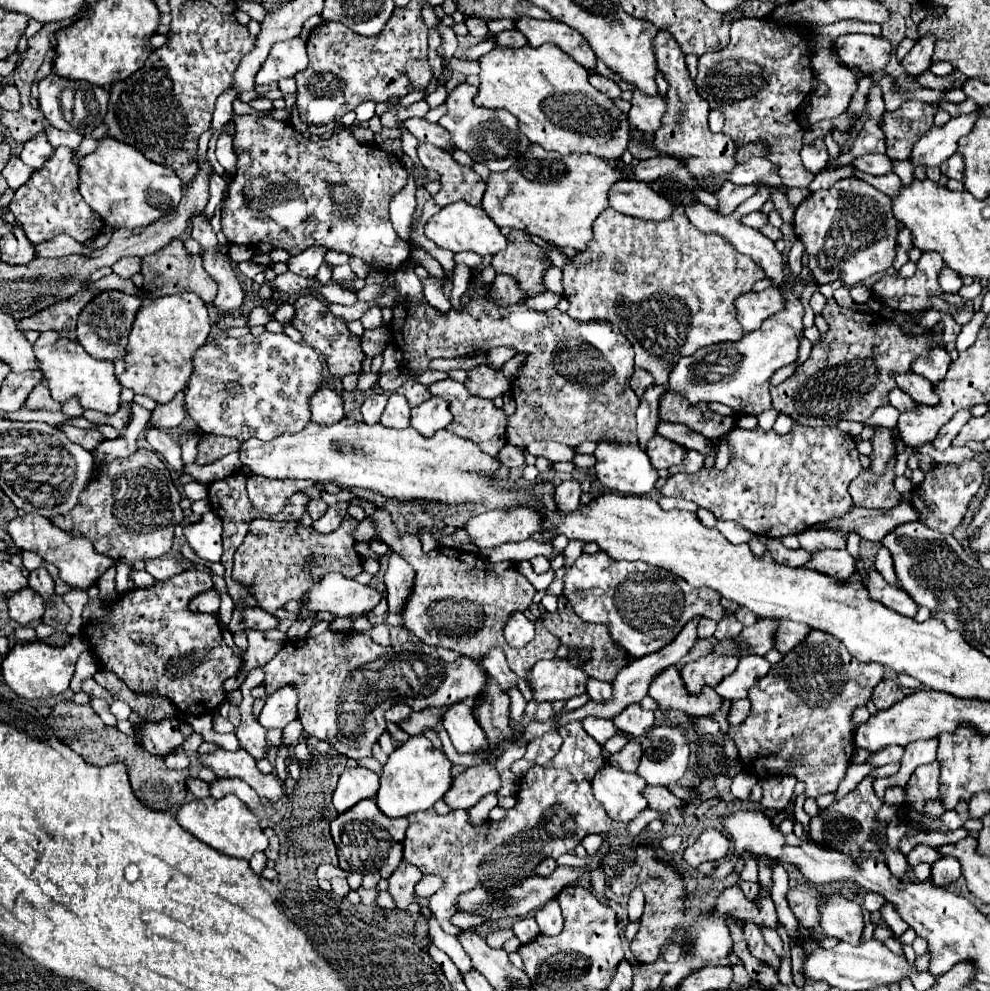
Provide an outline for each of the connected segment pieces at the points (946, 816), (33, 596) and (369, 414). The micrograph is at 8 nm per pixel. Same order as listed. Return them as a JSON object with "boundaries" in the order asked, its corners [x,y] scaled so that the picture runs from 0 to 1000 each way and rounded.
{"boundaries":[[[[972,808],[972,812],[968,812],[968,816],[956,816],[947,826],[952,828],[947,839],[966,839],[966,837],[974,835],[974,830],[980,826],[978,810]]],[[[24,592],[22,596],[16,596],[8,604],[10,613],[10,625],[18,631],[32,631],[30,627],[38,627],[44,621],[44,606],[34,594]]],[[[378,397],[374,401],[370,401],[368,409],[366,409],[366,421],[370,429],[378,429],[384,425],[384,419],[388,417],[392,399],[390,397]]]]}

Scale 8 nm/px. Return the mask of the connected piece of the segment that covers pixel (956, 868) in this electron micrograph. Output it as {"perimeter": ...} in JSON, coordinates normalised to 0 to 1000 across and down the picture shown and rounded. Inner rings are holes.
{"perimeter":[[[949,865],[941,873],[939,889],[943,893],[958,893],[958,891],[964,891],[968,885],[970,885],[970,873],[964,865]]]}

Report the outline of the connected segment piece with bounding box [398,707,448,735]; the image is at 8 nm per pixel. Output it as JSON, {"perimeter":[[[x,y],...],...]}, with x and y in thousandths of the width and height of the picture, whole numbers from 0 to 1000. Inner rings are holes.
{"perimeter":[[[434,713],[434,715],[426,715],[426,717],[416,717],[412,726],[402,730],[402,734],[406,738],[410,738],[412,742],[424,742],[428,736],[436,736],[444,728],[444,724],[451,715],[453,713],[446,713],[446,715]]]}

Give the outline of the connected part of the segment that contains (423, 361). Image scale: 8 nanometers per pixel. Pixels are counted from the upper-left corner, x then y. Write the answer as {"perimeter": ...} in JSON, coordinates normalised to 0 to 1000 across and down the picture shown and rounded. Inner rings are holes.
{"perimeter":[[[497,288],[479,290],[475,304],[467,312],[451,316],[434,310],[430,304],[426,308],[414,304],[398,308],[396,342],[406,352],[408,372],[416,378],[402,397],[420,411],[436,401],[432,391],[420,384],[436,362],[469,360],[469,352],[475,350],[481,356],[491,356],[499,350],[517,350],[521,356],[530,356],[531,364],[517,384],[521,417],[513,423],[511,443],[515,449],[529,453],[541,443],[558,443],[574,451],[608,443],[642,447],[640,417],[644,401],[636,393],[640,352],[624,328],[612,324],[584,326],[562,310],[556,314],[539,314],[531,306],[505,310],[495,302],[495,292]]]}

